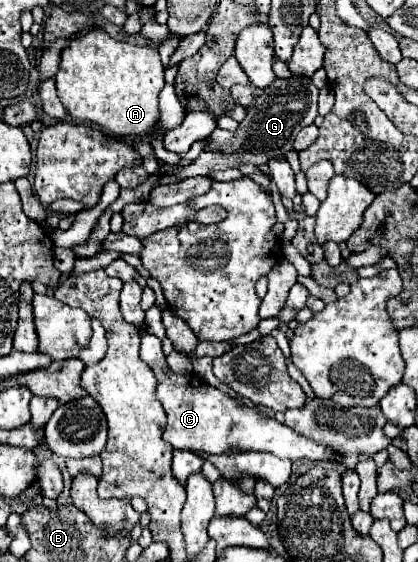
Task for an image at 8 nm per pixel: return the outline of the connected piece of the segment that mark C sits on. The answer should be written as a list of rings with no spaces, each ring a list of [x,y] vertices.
[[[142,332],[140,334],[140,358],[146,362],[158,378],[156,398],[162,402],[164,412],[168,416],[166,426],[162,426],[162,438],[172,444],[174,448],[194,450],[194,452],[208,452],[208,454],[222,454],[226,450],[256,450],[256,452],[270,452],[278,458],[288,458],[292,462],[300,458],[308,460],[334,460],[334,450],[310,442],[302,438],[288,426],[276,422],[274,418],[260,416],[254,408],[240,406],[234,398],[220,392],[218,388],[202,382],[196,374],[176,374],[166,366],[166,358],[162,352],[162,342],[154,334]]]

